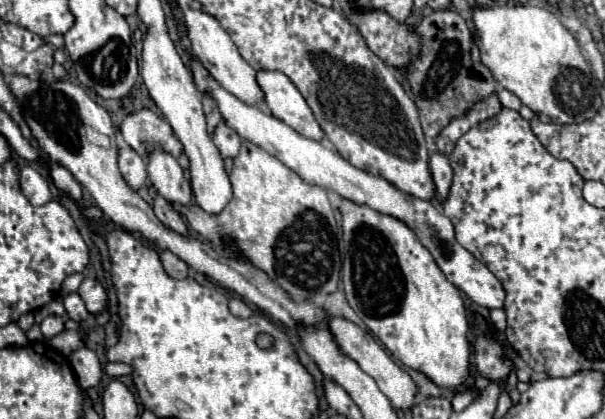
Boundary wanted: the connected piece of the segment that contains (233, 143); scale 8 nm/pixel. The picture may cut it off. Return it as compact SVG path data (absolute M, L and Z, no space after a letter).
M223 121L215 127L213 141L215 141L217 149L221 151L223 159L225 159L225 157L235 157L235 155L239 153L239 147L241 147L241 137L239 137L233 129L227 129L227 125L223 125Z

